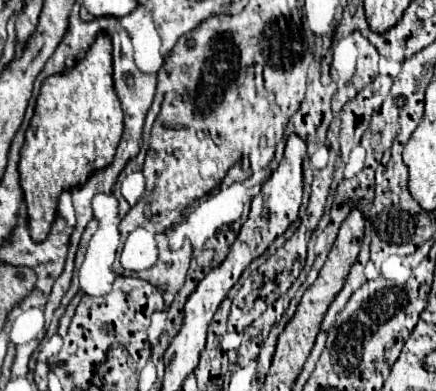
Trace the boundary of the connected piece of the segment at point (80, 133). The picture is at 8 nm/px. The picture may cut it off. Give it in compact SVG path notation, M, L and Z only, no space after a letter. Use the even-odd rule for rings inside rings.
M98 33L94 45L72 69L42 81L36 109L26 129L18 169L34 241L44 241L50 233L60 193L84 185L88 175L110 165L120 137L122 107L112 81L112 41L106 33Z

